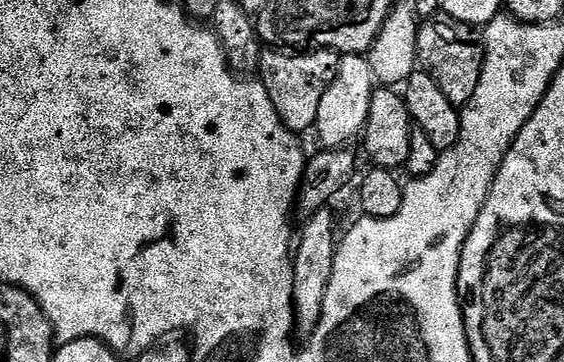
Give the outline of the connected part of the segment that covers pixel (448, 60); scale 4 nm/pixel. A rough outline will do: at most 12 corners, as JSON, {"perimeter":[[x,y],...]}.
{"perimeter":[[423,20],[418,67],[466,106],[483,69],[483,37],[460,20]]}

